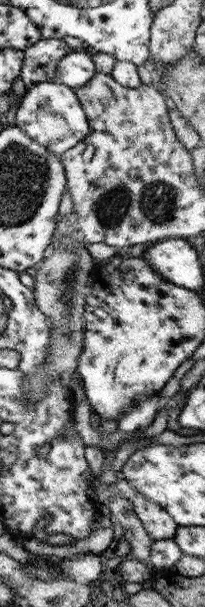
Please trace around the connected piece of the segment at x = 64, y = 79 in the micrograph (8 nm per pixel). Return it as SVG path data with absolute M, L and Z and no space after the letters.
M87 48L81 51L73 50L60 57L56 66L56 82L70 89L85 85L96 73L91 57L92 52Z

